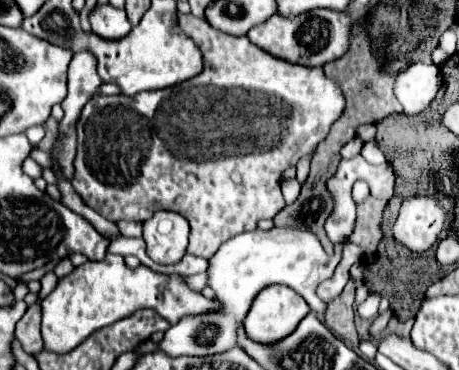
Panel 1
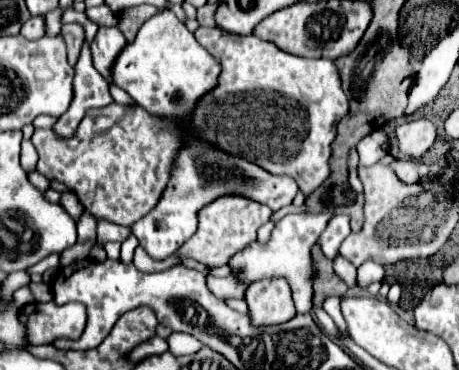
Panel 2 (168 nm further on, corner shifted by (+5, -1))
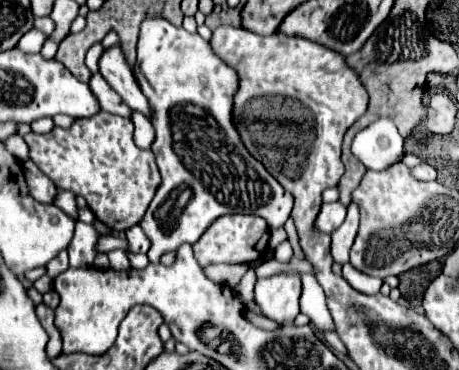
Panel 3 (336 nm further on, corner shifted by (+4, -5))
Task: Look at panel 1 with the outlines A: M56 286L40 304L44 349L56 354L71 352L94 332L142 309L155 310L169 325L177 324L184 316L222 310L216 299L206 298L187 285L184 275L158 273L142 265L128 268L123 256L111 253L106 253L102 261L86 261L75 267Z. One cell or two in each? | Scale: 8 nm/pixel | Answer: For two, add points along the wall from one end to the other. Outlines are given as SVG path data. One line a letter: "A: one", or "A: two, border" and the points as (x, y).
A: one

